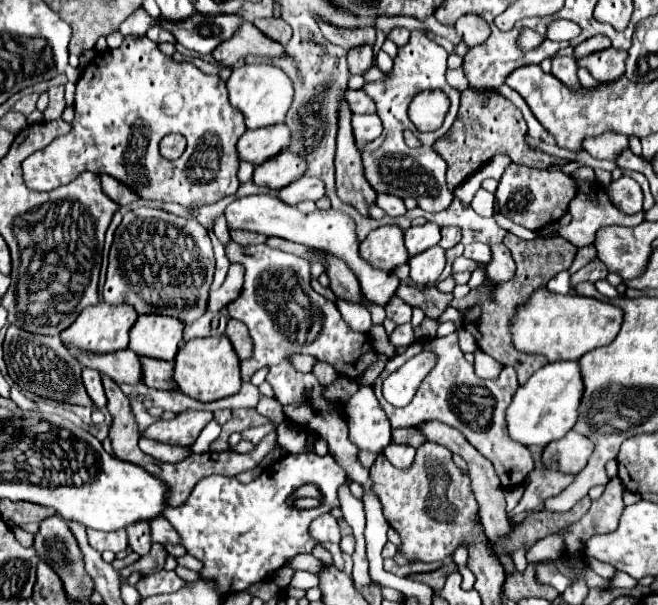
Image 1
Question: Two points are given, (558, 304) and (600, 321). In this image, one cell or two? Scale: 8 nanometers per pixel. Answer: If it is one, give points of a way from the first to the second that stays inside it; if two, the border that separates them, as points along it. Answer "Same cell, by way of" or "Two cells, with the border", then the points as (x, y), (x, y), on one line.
Same cell, by way of (582, 309)

